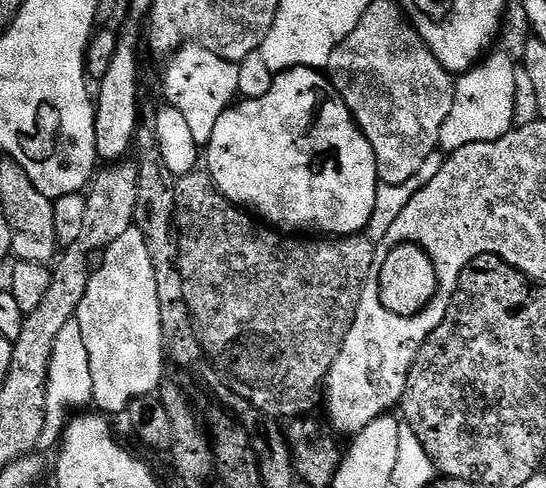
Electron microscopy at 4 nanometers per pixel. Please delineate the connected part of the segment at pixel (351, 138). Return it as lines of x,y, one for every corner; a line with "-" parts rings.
287,69
284,73
276,76
273,87
269,87
269,95
252,101
243,99
234,107
226,109
221,115
221,119
217,119
217,127
213,127
211,142
205,146
205,169
215,180
216,189
228,201
237,206
246,207
252,214
262,218
266,224
291,235
330,235
332,238
354,237
366,230
369,219
373,215
373,207
377,203
377,191
381,182
373,147
367,136
359,130
359,124
355,122
355,116
351,114
346,103
338,95
332,95
328,92
328,89
328,78
318,69

